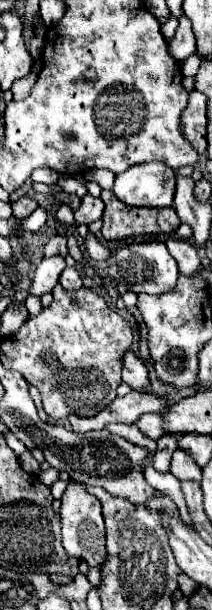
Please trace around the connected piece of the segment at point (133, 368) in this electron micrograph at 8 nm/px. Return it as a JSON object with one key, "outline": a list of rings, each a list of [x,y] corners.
{"outline":[[[128,351],[128,353],[124,355],[122,381],[128,383],[134,391],[148,391],[148,389],[150,389],[148,371],[146,371],[144,363],[142,363],[142,361],[132,353],[132,351]]]}

